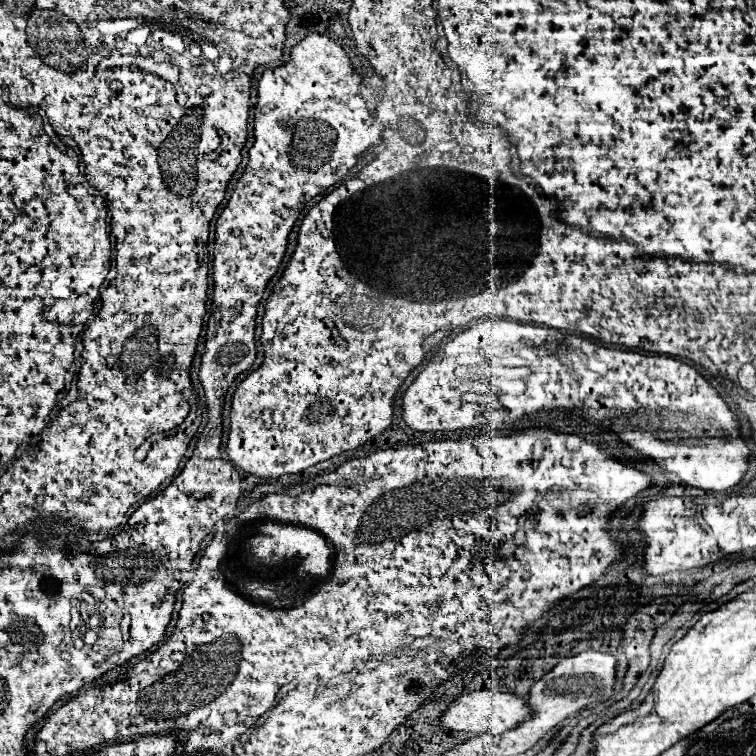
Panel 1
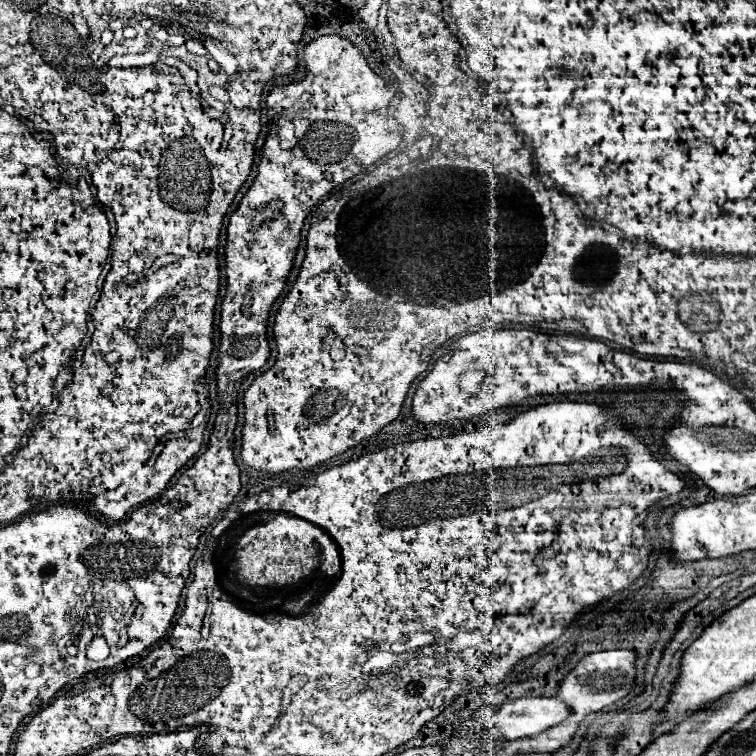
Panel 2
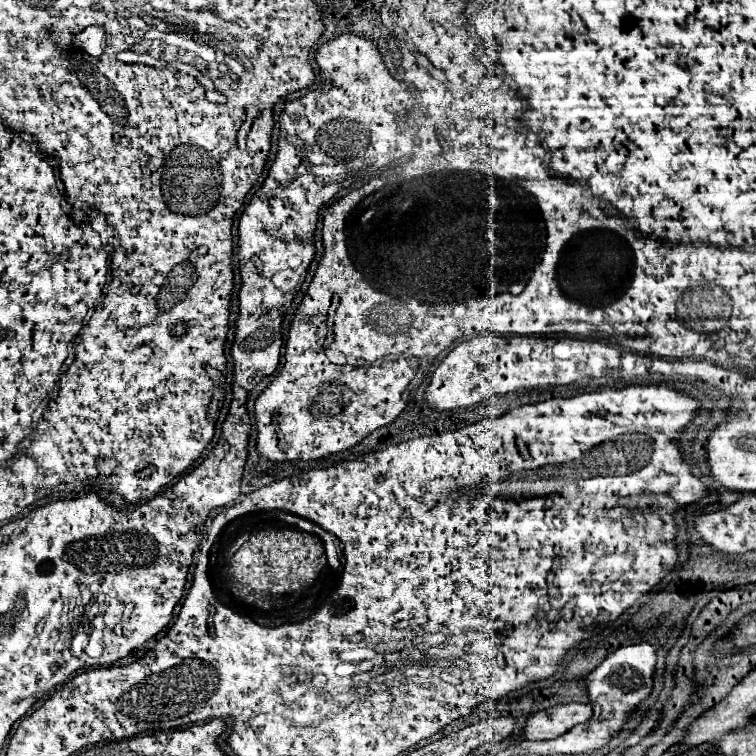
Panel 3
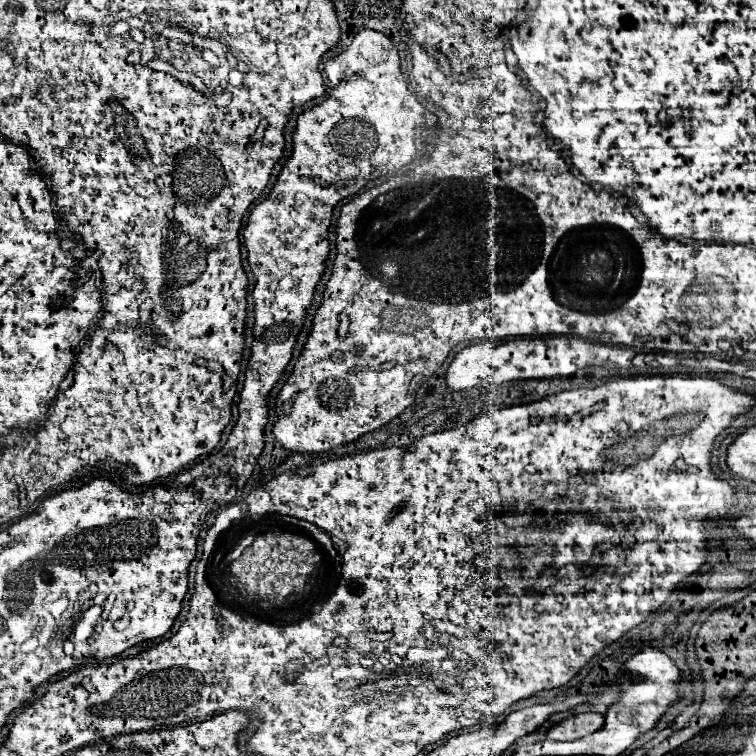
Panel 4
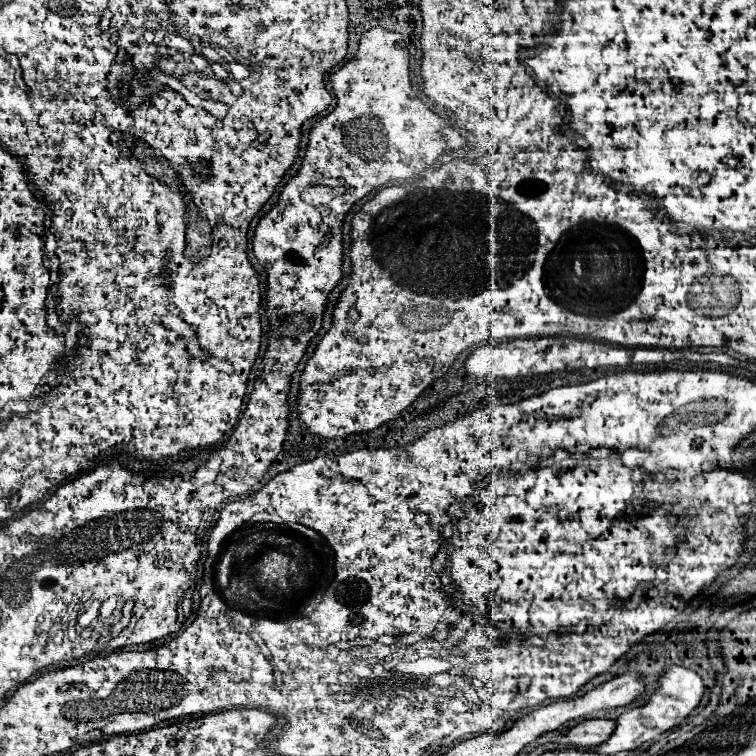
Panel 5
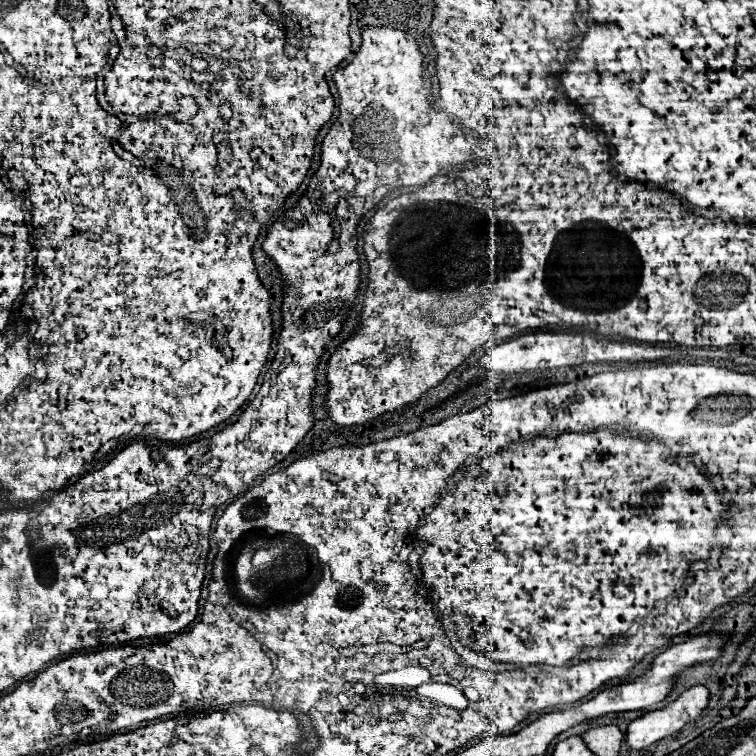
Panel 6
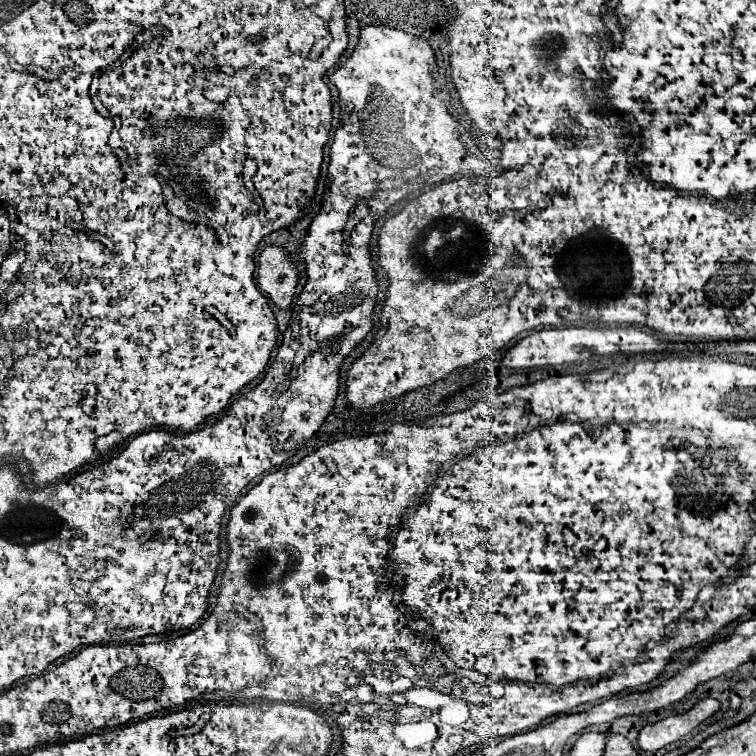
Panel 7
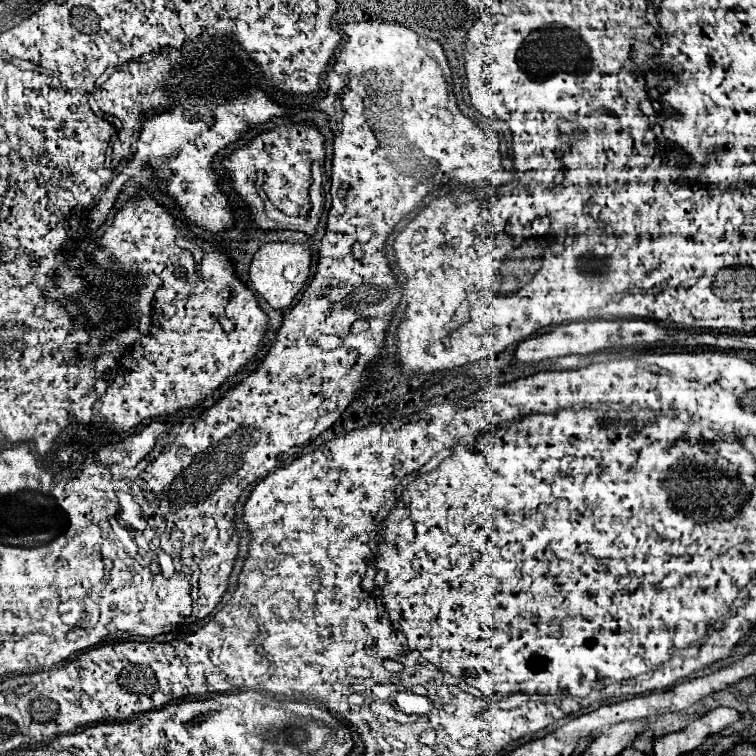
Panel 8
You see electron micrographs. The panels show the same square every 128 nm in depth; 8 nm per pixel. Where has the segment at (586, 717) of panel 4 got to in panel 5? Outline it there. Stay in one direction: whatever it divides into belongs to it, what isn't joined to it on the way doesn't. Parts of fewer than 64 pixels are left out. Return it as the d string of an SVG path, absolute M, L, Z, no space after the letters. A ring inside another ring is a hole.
M584 720L566 734L566 742L580 746L584 750L592 750L608 740L616 728L614 720Z

